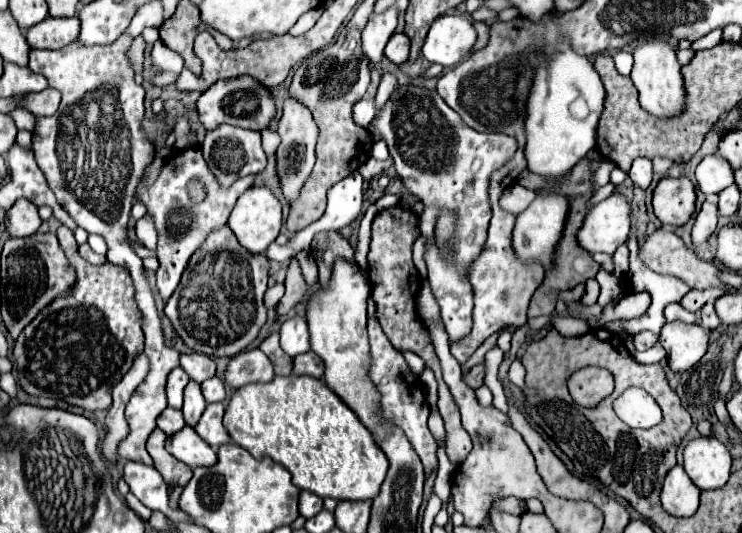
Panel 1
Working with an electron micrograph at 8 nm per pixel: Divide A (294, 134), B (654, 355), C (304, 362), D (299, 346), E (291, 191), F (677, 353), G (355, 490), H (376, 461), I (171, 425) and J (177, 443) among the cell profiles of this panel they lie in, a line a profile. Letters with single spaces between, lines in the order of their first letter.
A E
B
C
D
F
G H
I
J

